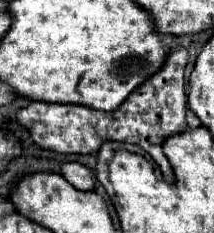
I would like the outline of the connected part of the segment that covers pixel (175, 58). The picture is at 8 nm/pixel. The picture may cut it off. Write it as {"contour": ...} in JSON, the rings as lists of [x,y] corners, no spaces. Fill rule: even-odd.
{"contour":[[[170,51],[164,67],[156,75],[138,85],[128,99],[114,111],[98,111],[84,105],[56,105],[56,103],[30,103],[24,109],[24,127],[30,131],[34,143],[42,149],[58,153],[96,153],[102,141],[122,141],[142,147],[162,169],[168,183],[174,181],[174,171],[162,153],[162,141],[166,135],[174,135],[186,129],[186,81],[184,69],[188,63],[188,51]]]}

